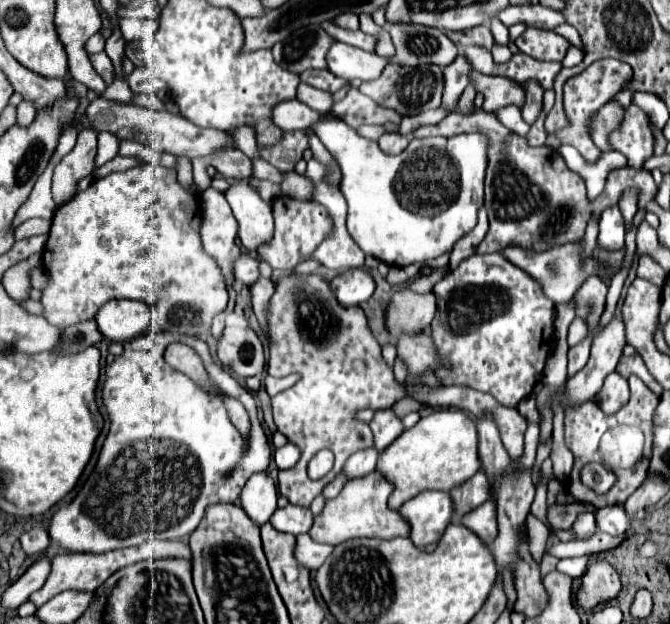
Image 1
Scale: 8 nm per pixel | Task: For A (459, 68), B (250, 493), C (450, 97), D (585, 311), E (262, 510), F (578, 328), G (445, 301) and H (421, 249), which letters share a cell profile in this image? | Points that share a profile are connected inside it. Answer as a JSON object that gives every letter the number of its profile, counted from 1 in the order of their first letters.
{"A":1,"B":2,"C":1,"D":3,"E":2,"F":4,"G":5,"H":6}

